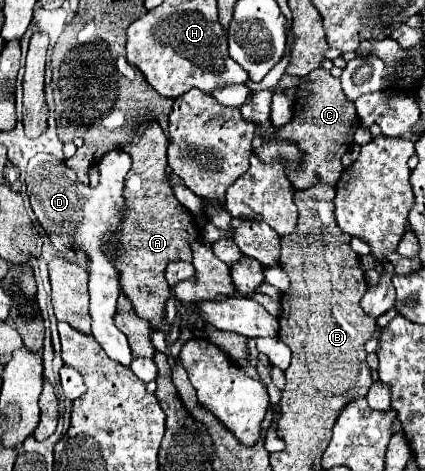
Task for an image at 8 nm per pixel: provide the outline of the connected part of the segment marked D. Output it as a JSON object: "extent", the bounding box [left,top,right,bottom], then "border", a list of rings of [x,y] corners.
{"extent":[26,151,132,365],"border":[[[110,151],[97,164],[100,179],[96,187],[80,183],[76,171],[70,169],[64,161],[46,161],[38,165],[28,165],[26,187],[30,205],[36,213],[36,219],[50,237],[50,245],[64,253],[64,249],[74,249],[86,253],[90,259],[90,315],[92,315],[92,335],[106,351],[106,355],[122,365],[130,365],[132,353],[128,347],[126,335],[114,325],[116,299],[120,295],[120,273],[116,269],[116,251],[118,233],[124,219],[124,177],[130,171],[130,156],[124,151]]]}

